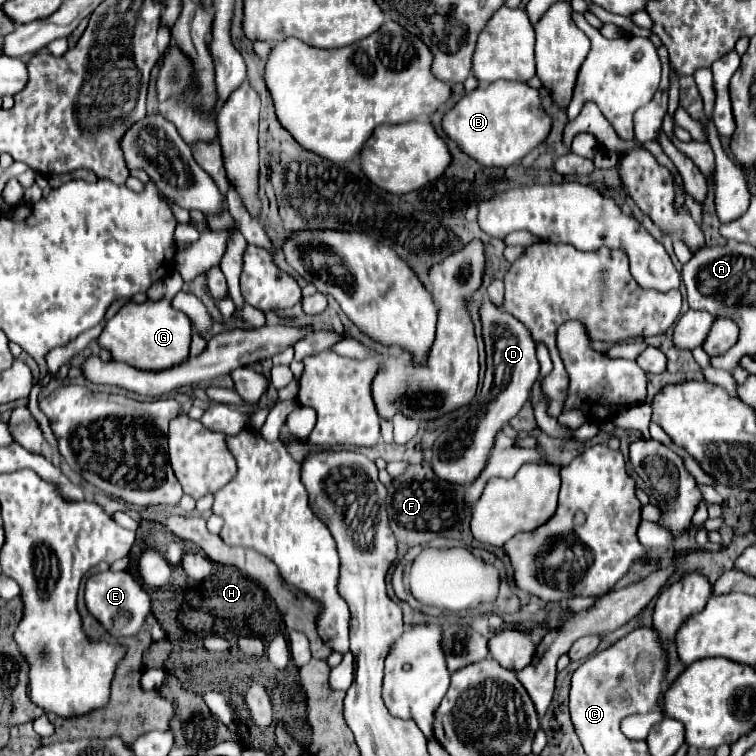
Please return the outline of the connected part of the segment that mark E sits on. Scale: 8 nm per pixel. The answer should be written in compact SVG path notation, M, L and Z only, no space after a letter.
M104 571L92 575L86 581L84 599L90 615L94 615L94 619L116 639L140 633L146 625L146 619L152 615L148 593L142 589L142 585L138 585L138 579L128 571Z

